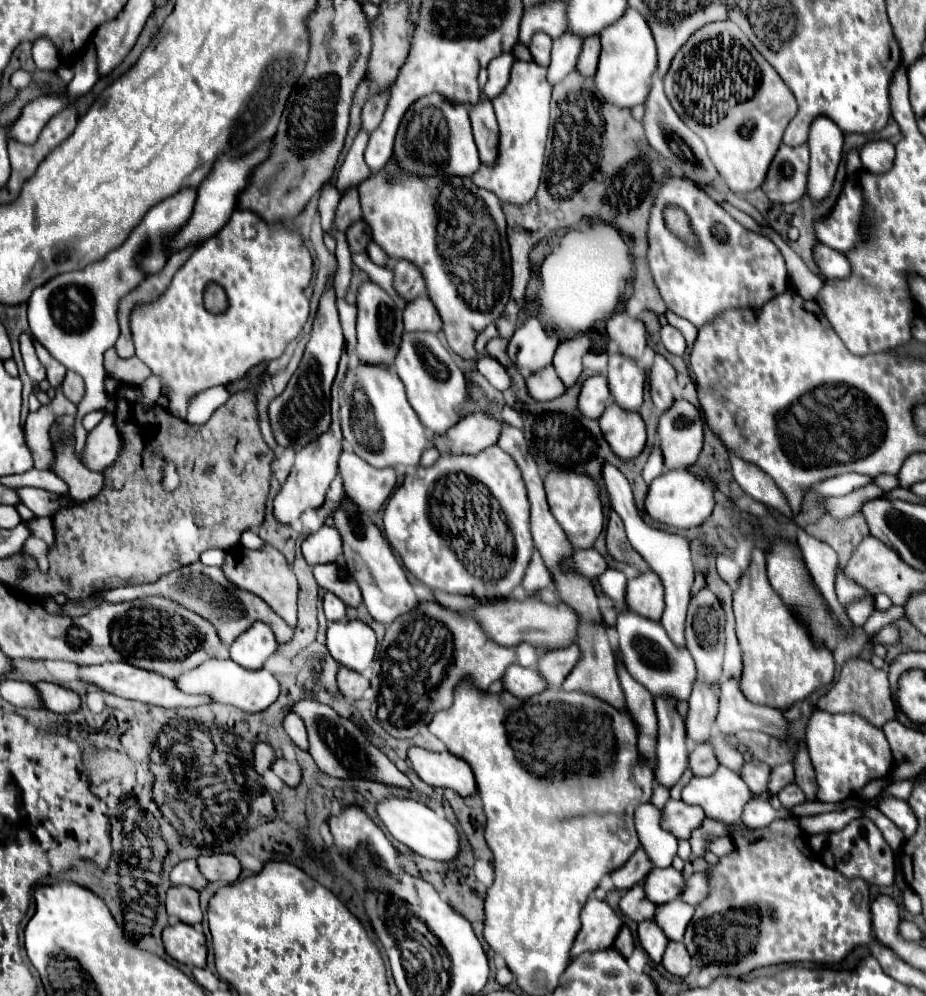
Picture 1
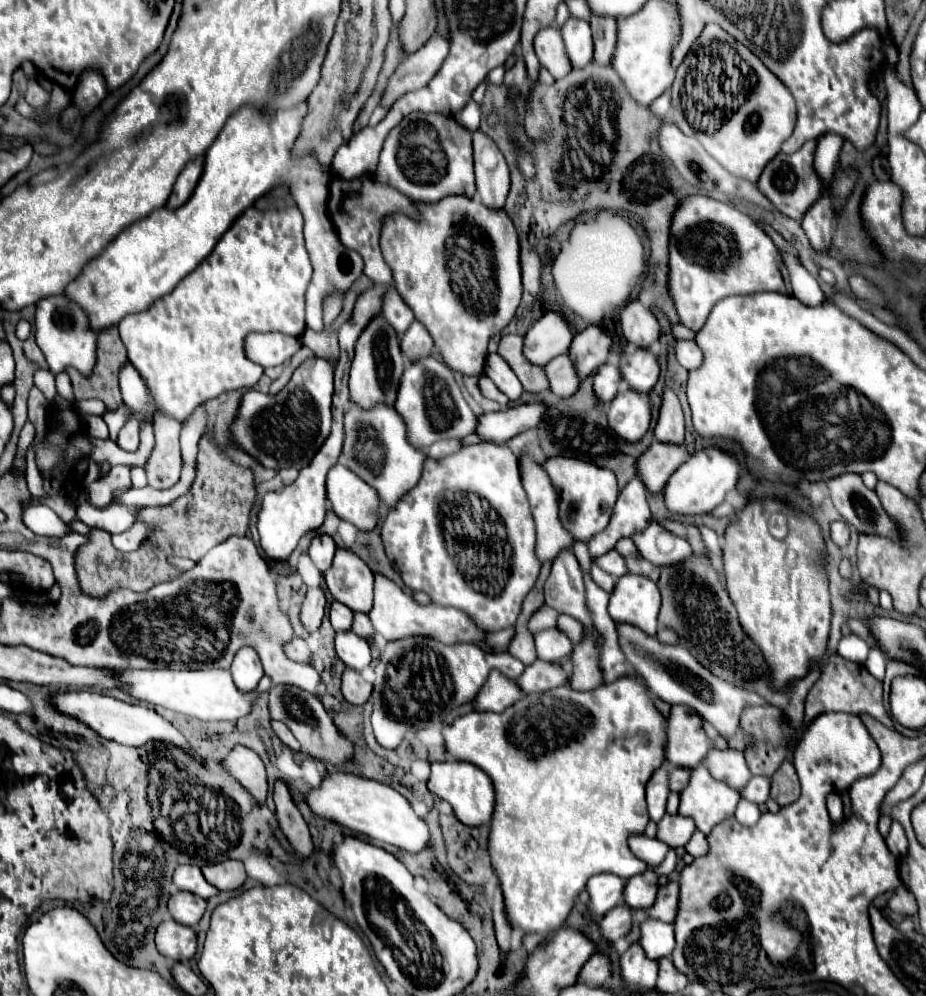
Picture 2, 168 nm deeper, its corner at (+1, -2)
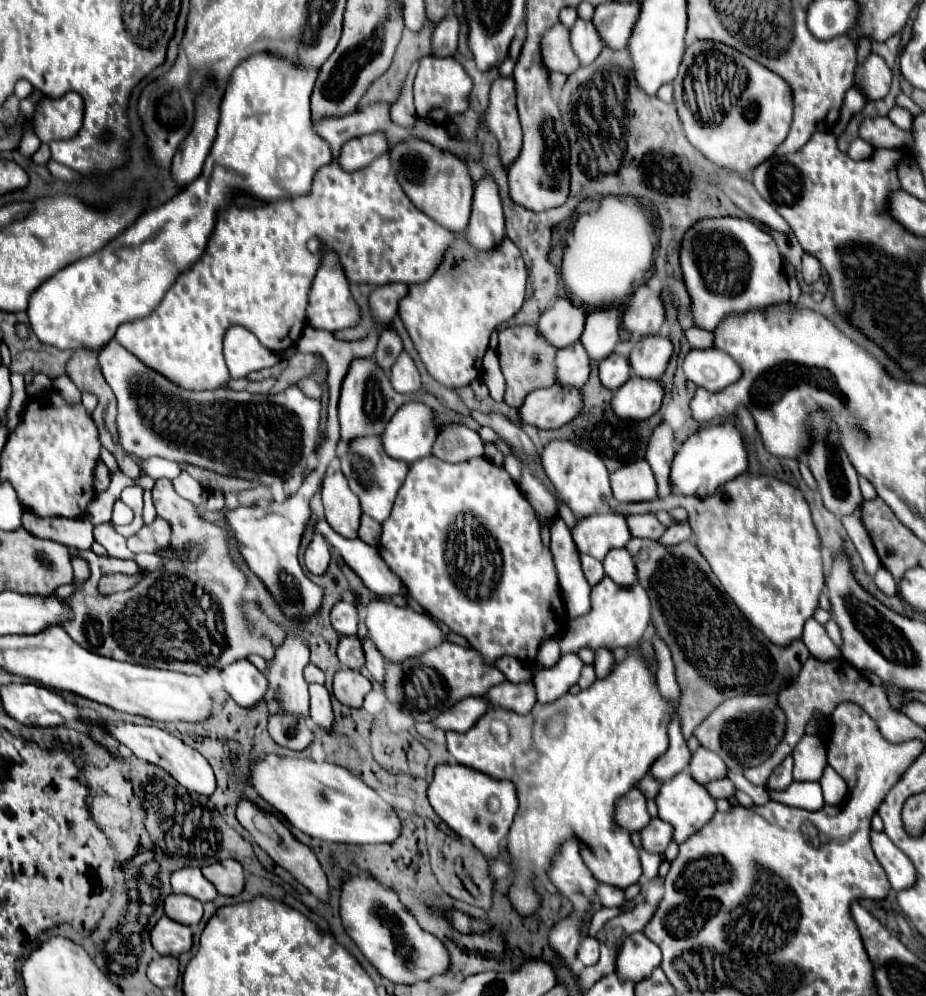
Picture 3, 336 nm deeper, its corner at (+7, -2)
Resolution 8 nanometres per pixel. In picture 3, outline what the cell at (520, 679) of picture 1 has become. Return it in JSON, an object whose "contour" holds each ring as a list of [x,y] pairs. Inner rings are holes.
{"contour":[[[476,696],[476,698],[464,698],[460,702],[456,702],[452,708],[444,710],[444,714],[440,714],[438,718],[434,718],[432,722],[436,726],[440,726],[444,732],[454,730],[454,732],[466,732],[470,730],[478,718],[488,710],[488,702],[484,702],[484,696]]]}

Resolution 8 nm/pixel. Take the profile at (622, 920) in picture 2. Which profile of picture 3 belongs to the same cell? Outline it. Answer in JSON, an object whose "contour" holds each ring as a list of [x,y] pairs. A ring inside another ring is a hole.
{"contour":[[[586,936],[580,944],[578,960],[586,966],[592,966],[592,964],[598,962],[598,956],[600,956],[600,940],[594,938],[594,936]]]}

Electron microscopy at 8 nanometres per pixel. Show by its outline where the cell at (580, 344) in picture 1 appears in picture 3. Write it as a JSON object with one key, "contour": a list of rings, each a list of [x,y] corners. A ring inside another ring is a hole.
{"contour":[[[616,308],[594,310],[588,314],[580,342],[586,348],[590,360],[600,362],[614,352],[614,346],[618,344],[618,328],[620,312]]]}

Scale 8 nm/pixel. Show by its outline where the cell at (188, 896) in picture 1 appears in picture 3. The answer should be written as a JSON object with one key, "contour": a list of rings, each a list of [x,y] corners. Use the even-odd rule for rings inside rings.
{"contour":[[[170,894],[164,902],[166,916],[182,924],[198,924],[202,918],[202,902],[186,894]]]}

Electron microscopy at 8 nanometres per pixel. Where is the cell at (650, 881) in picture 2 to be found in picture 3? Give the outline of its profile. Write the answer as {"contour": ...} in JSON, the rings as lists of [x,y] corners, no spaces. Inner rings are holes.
{"contour":[[[600,884],[598,886],[598,900],[602,902],[602,906],[612,908],[612,906],[622,906],[626,902],[626,890],[620,890],[616,886],[608,886],[608,884]]]}

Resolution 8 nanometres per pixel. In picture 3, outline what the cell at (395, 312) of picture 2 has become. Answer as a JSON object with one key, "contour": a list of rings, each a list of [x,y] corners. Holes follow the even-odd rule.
{"contour":[[[394,328],[384,330],[380,334],[378,348],[374,352],[374,358],[376,358],[378,366],[384,368],[384,370],[390,370],[390,366],[396,362],[400,352],[402,352],[402,338],[400,338],[400,334]]]}

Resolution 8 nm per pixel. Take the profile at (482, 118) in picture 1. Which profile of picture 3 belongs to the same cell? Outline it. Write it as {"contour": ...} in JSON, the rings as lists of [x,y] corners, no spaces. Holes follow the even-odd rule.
{"contour":[[[490,174],[474,186],[474,204],[468,226],[468,240],[474,248],[494,248],[504,238],[504,212],[498,184]]]}

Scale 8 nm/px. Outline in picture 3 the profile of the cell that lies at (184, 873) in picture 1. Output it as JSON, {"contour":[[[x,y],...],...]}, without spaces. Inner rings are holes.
{"contour":[[[180,868],[170,876],[176,894],[188,894],[200,902],[210,902],[218,896],[216,888],[202,876],[200,868]]]}

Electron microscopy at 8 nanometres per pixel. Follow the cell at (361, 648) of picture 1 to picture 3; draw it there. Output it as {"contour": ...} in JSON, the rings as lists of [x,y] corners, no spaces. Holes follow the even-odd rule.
{"contour":[[[340,636],[336,654],[338,654],[338,660],[350,670],[360,670],[364,666],[364,652],[356,636]]]}

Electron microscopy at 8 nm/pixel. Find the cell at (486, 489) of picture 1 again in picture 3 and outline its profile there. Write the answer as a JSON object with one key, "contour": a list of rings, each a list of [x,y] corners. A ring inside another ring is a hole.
{"contour":[[[428,456],[428,458],[420,458],[418,462],[412,462],[408,478],[406,478],[404,486],[400,488],[400,492],[396,496],[392,514],[382,524],[382,536],[380,536],[378,550],[380,550],[380,556],[384,558],[384,562],[392,568],[392,572],[406,586],[408,596],[412,600],[416,600],[428,614],[432,614],[442,624],[446,624],[452,632],[466,636],[470,640],[472,648],[478,650],[488,664],[494,664],[494,660],[504,656],[504,654],[520,658],[520,660],[534,662],[540,638],[556,636],[558,632],[562,632],[562,628],[568,622],[564,602],[560,598],[560,586],[558,586],[552,554],[540,540],[540,522],[536,520],[536,514],[534,514],[532,506],[528,504],[528,500],[524,498],[524,494],[520,492],[516,482],[510,478],[510,474],[504,470],[504,466],[496,466],[494,462],[488,462],[488,458],[484,458],[484,456],[476,456],[472,460],[458,462],[458,464],[444,462],[444,460],[436,458],[436,456]]]}

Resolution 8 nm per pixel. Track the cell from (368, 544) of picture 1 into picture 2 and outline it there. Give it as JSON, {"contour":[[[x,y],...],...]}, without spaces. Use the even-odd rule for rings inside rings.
{"contour":[[[376,574],[374,582],[374,608],[368,614],[372,620],[372,626],[378,634],[382,634],[388,642],[410,638],[410,636],[426,636],[434,638],[442,644],[456,644],[456,642],[484,642],[484,632],[478,630],[466,614],[454,608],[442,608],[438,604],[426,604],[420,606],[412,600],[410,594],[402,592],[398,584],[388,580],[382,574]]]}

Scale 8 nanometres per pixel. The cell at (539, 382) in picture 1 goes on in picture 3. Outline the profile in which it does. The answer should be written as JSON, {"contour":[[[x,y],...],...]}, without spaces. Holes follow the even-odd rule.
{"contour":[[[580,342],[556,352],[556,384],[584,386],[590,374],[590,358]]]}

